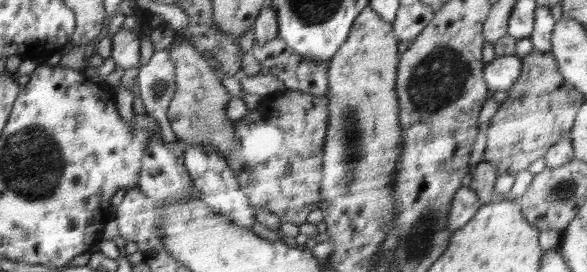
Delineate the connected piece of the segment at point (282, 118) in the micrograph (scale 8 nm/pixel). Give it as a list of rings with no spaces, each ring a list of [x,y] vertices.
[[[287,91],[283,93],[283,97],[277,97],[279,101],[281,101],[281,109],[277,111],[275,107],[273,107],[273,117],[269,117],[269,119],[275,119],[275,121],[279,121],[279,127],[265,127],[265,121],[263,121],[263,127],[261,127],[261,121],[257,121],[257,123],[249,123],[247,119],[245,119],[245,125],[243,125],[243,119],[239,119],[234,122],[234,139],[231,139],[231,148],[230,153],[226,157],[227,164],[229,168],[232,170],[233,174],[235,174],[235,178],[239,180],[239,187],[242,189],[246,198],[248,199],[248,204],[255,206],[257,208],[266,207],[269,211],[278,215],[281,223],[293,223],[298,227],[303,223],[309,221],[308,215],[315,211],[315,209],[319,208],[319,204],[321,204],[321,182],[323,179],[323,157],[324,157],[324,148],[325,148],[325,137],[328,127],[328,99],[326,96],[315,96],[311,94],[306,94],[299,91]]]

